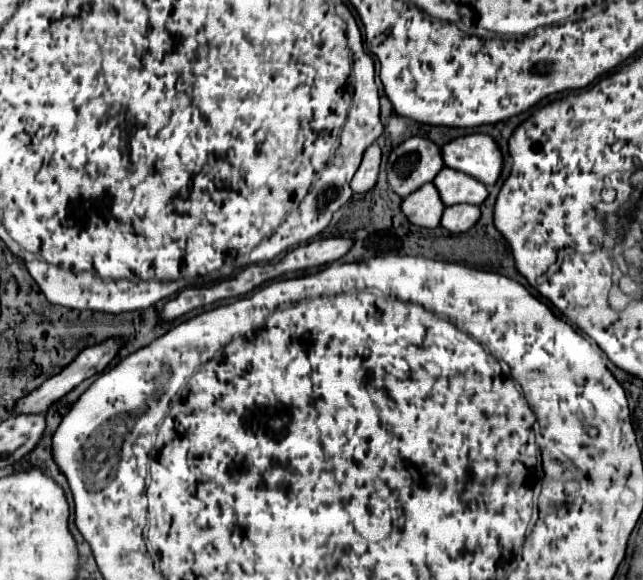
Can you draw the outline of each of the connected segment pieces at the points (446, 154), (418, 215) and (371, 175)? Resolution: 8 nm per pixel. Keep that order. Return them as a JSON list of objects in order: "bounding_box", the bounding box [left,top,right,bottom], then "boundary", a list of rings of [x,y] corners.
[{"bounding_box":[443,133,503,185],"boundary":[[[483,133],[465,135],[443,145],[443,161],[485,185],[493,185],[503,169],[503,153],[497,141]]]},{"bounding_box":[401,183,443,227],"boundary":[[[433,183],[423,185],[415,193],[411,193],[407,199],[403,199],[401,205],[405,217],[417,225],[417,227],[437,227],[443,215],[443,201],[439,197],[439,191]]]},{"bounding_box":[351,143,381,193],"boundary":[[[373,143],[371,147],[367,147],[363,163],[351,181],[353,193],[367,193],[369,189],[373,189],[379,175],[379,161],[381,161],[381,149],[377,147],[377,143]]]}]

